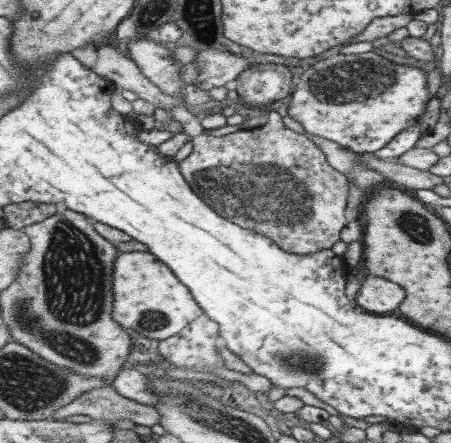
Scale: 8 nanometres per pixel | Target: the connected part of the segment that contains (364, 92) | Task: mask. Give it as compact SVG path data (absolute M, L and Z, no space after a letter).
M374 51L342 55L331 52L303 72L291 94L288 116L303 125L303 130L314 137L327 138L355 154L375 153L390 143L399 132L417 124L432 100L427 79L421 68L401 66L381 57Z

